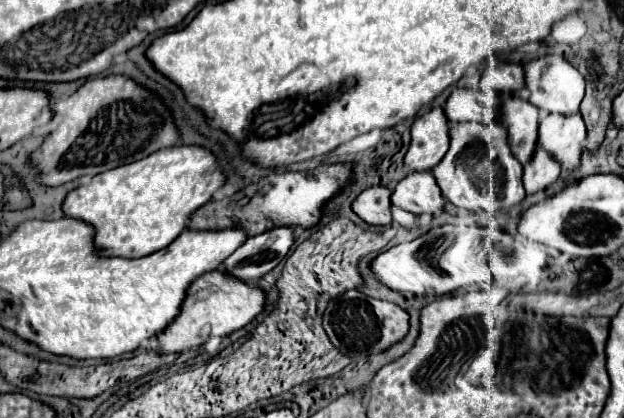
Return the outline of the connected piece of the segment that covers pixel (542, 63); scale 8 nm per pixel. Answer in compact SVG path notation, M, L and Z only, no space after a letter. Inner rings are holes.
M549 54L543 58L531 60L523 66L523 70L525 70L527 100L533 106L545 108L547 112L557 112L557 114L573 114L579 110L579 104L585 94L585 80L563 56Z

